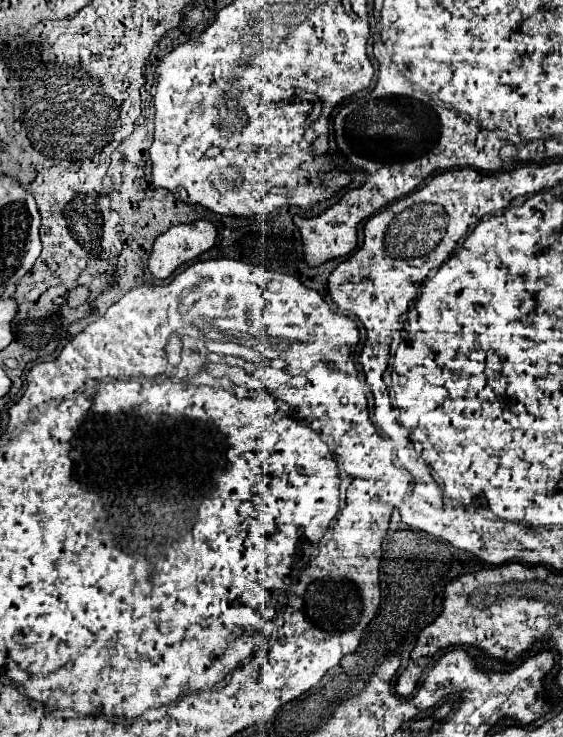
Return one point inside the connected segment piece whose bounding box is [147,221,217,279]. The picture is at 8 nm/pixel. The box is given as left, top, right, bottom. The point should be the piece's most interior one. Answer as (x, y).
(181, 243)

